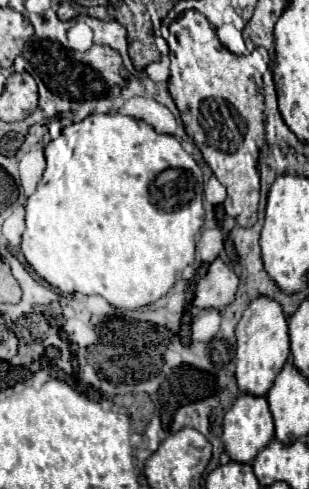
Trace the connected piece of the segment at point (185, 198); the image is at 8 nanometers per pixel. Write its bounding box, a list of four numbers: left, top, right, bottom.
[22,114,204,308]

